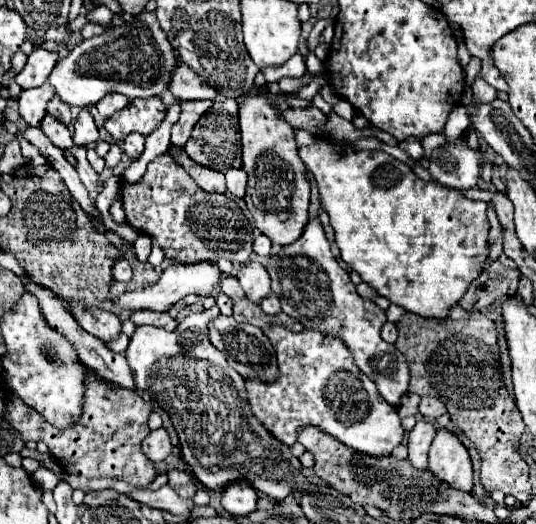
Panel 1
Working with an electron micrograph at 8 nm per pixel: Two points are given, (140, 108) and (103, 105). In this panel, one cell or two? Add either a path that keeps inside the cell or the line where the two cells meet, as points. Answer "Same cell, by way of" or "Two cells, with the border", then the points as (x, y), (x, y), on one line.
Two cells, with the border (106, 120), (116, 112), (121, 111), (121, 109), (125, 109), (129, 103), (132, 103), (132, 100)

